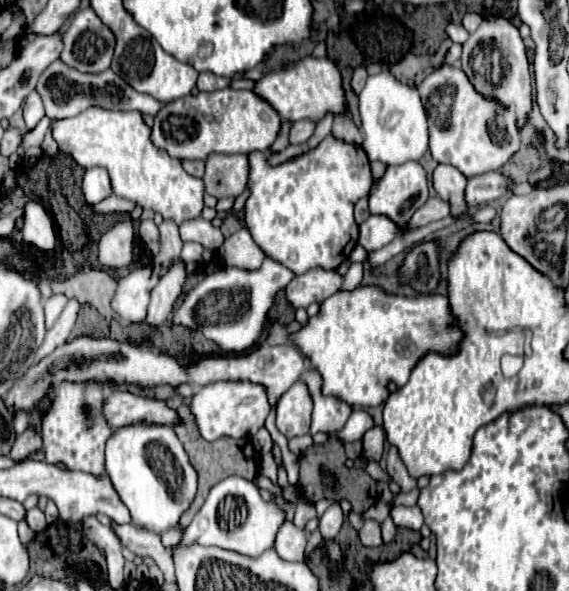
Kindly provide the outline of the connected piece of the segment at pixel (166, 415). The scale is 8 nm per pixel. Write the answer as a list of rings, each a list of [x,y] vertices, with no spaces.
[[[112,391],[102,405],[102,413],[112,429],[132,423],[160,423],[174,425],[178,421],[176,411],[168,409],[164,401],[132,395],[130,391]]]

